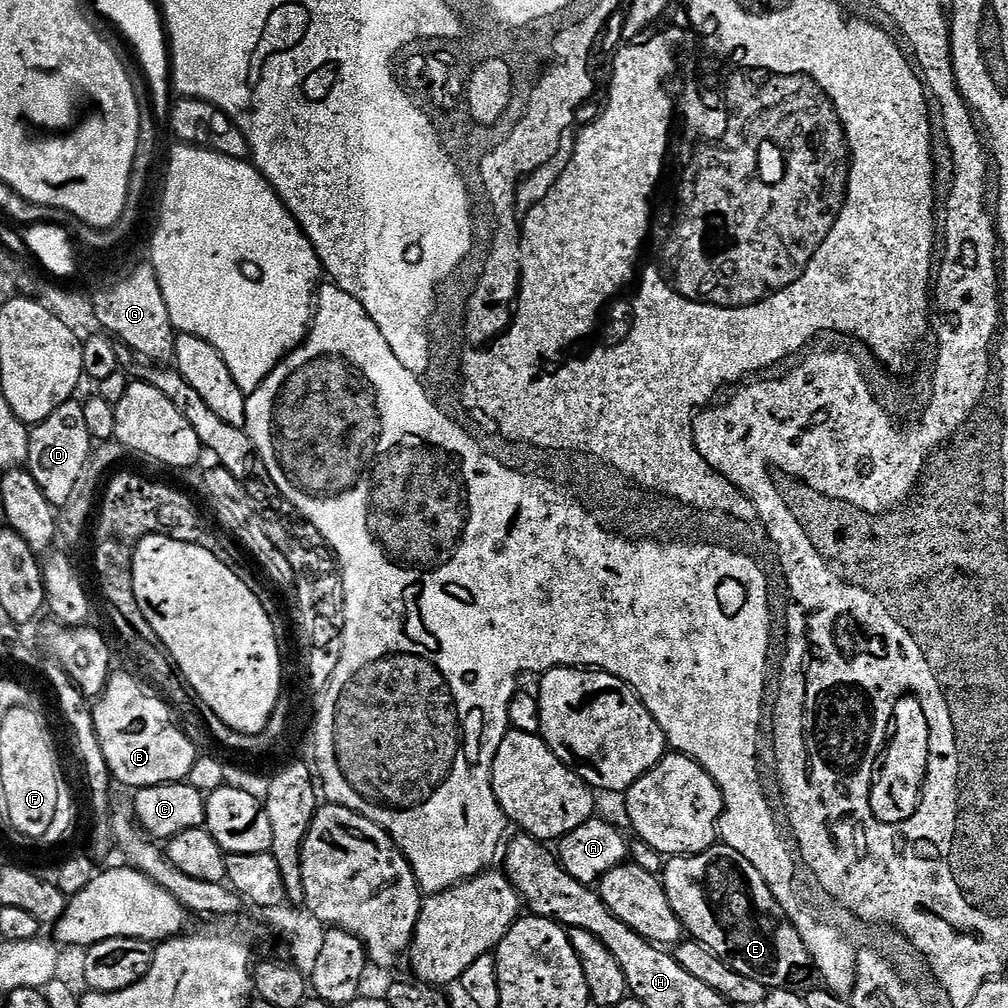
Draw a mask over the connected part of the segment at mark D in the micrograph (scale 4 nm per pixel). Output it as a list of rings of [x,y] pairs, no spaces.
[[[76,398],[67,400],[58,406],[58,410],[54,410],[54,414],[31,429],[26,470],[34,482],[38,482],[42,494],[46,494],[51,504],[63,506],[70,502],[70,494],[74,494],[74,486],[78,486],[78,478],[82,478],[82,470],[92,456],[93,447],[83,403]]]

